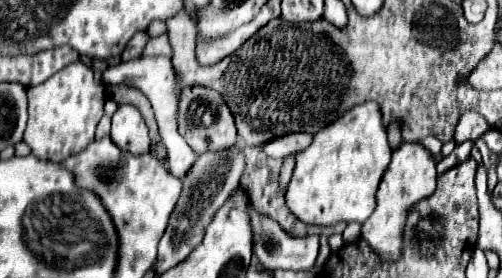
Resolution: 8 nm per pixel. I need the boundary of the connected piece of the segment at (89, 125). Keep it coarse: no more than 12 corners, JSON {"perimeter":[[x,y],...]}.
{"perimeter":[[82,62],[28,88],[24,142],[62,162],[94,140],[106,86]]}

